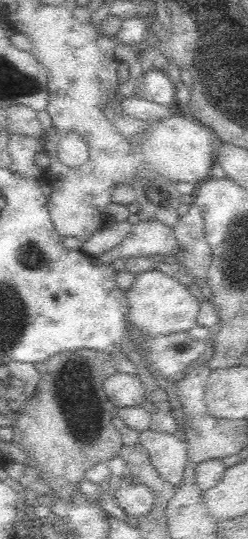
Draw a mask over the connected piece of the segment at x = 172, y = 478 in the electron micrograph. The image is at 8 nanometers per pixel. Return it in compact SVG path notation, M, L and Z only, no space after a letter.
M143 430L138 441L149 453L153 467L165 481L178 487L188 463L188 443L174 434Z

